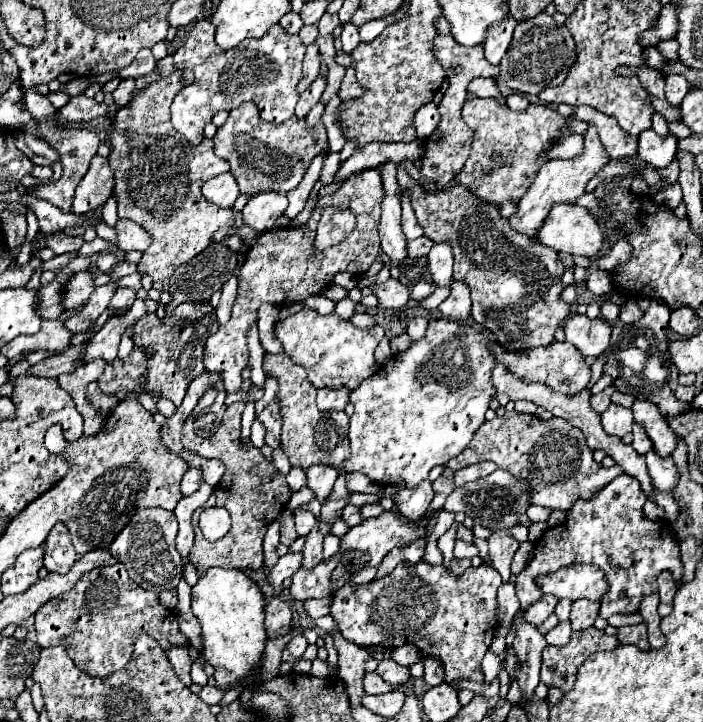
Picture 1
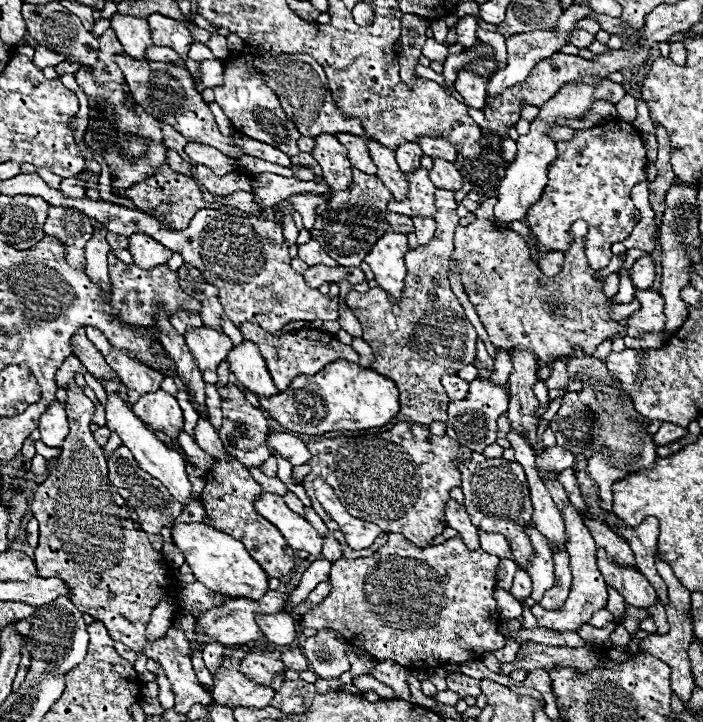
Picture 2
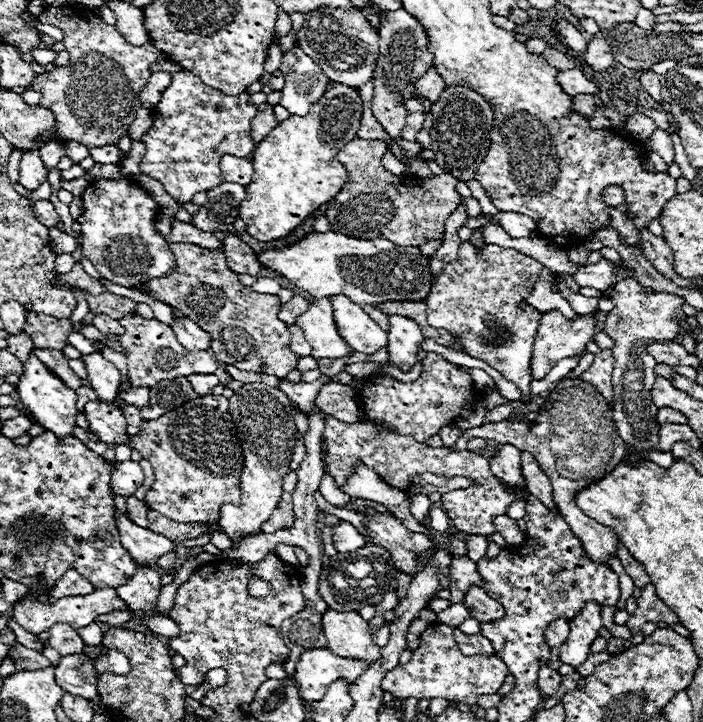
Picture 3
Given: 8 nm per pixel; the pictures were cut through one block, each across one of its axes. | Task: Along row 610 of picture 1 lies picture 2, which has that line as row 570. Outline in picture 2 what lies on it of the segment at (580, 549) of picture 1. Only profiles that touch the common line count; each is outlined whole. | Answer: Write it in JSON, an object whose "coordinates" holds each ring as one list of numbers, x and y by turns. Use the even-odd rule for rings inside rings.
{"coordinates":[[599,548,597,550,597,567,604,580,614,586,628,604,632,606,638,606,638,608,648,608,652,606,658,596,654,592,654,588,648,584,648,580,634,568,622,568,622,566,616,566,606,551]]}

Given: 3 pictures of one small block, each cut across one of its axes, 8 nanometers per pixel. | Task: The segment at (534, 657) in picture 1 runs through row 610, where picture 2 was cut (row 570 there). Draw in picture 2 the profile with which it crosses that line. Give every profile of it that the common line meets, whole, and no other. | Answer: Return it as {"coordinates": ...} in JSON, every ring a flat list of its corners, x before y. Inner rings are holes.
{"coordinates":[[518,570,516,576,514,576,514,584,512,584,512,590,510,590,516,598,528,598,530,592,532,592,532,580,530,576,524,572,524,570]]}

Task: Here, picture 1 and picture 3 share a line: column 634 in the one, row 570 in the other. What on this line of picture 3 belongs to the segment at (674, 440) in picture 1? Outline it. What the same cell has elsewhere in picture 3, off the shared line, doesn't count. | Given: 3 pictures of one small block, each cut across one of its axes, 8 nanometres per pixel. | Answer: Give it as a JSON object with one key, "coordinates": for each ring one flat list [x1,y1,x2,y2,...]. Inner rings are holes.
{"coordinates":[[364,510,368,514,368,532,372,536,374,544,380,544,392,554,392,560,396,568,400,568,404,574,416,576,424,564,418,562,418,554,430,550,432,540,426,534,410,532,402,522,394,516,376,514,372,510]]}

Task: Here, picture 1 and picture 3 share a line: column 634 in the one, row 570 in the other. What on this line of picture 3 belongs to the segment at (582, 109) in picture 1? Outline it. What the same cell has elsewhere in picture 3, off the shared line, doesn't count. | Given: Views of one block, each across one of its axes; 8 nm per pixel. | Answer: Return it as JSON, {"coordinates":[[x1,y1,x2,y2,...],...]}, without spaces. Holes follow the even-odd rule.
{"coordinates":[[138,568,136,574,126,584,116,588,118,596,126,600,128,610,140,618,148,632,172,640,178,636,180,630,178,624,168,614,158,612,156,600,160,596,160,590,162,590,160,574,150,568]]}

